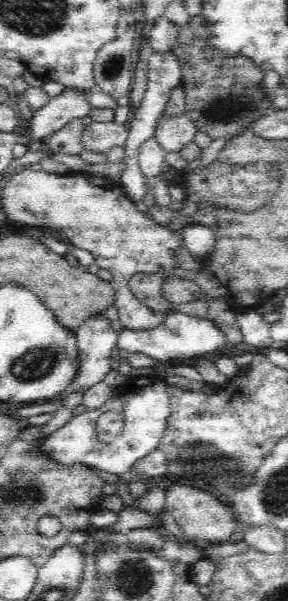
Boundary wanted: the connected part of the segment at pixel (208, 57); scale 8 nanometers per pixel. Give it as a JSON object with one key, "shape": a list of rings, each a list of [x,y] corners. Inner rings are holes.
{"shape":[[[193,16],[185,25],[177,31],[177,41],[172,47],[173,54],[181,64],[181,83],[183,94],[185,94],[184,113],[189,116],[201,133],[206,133],[214,141],[231,139],[243,125],[249,128],[256,119],[264,116],[269,110],[269,100],[257,90],[263,72],[243,56],[227,57],[221,56],[221,52],[213,48],[205,48],[205,28],[199,16]]]}

